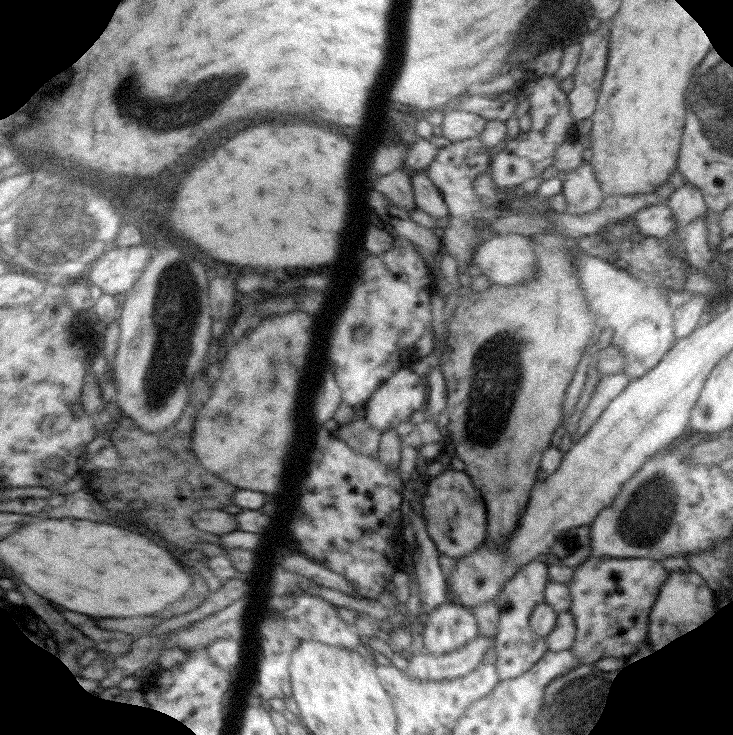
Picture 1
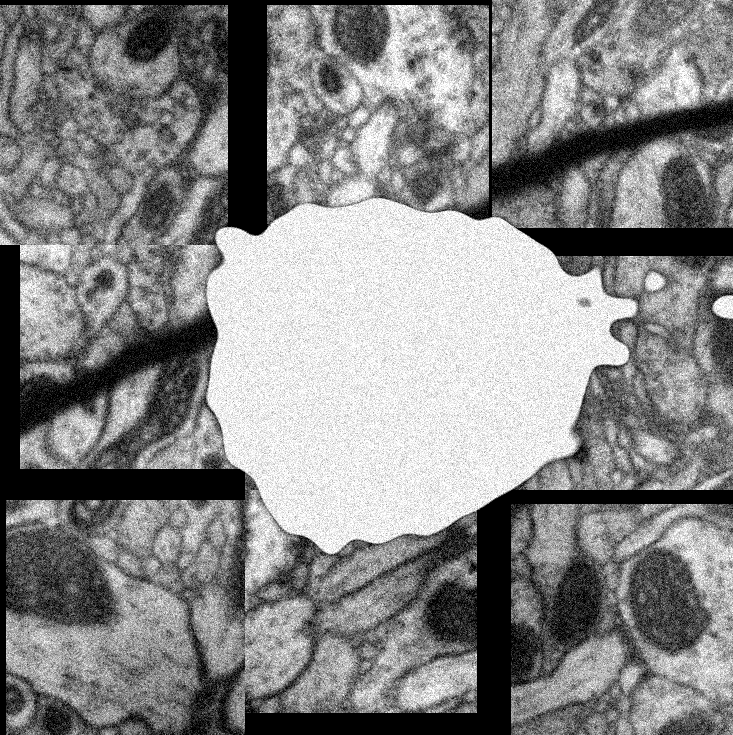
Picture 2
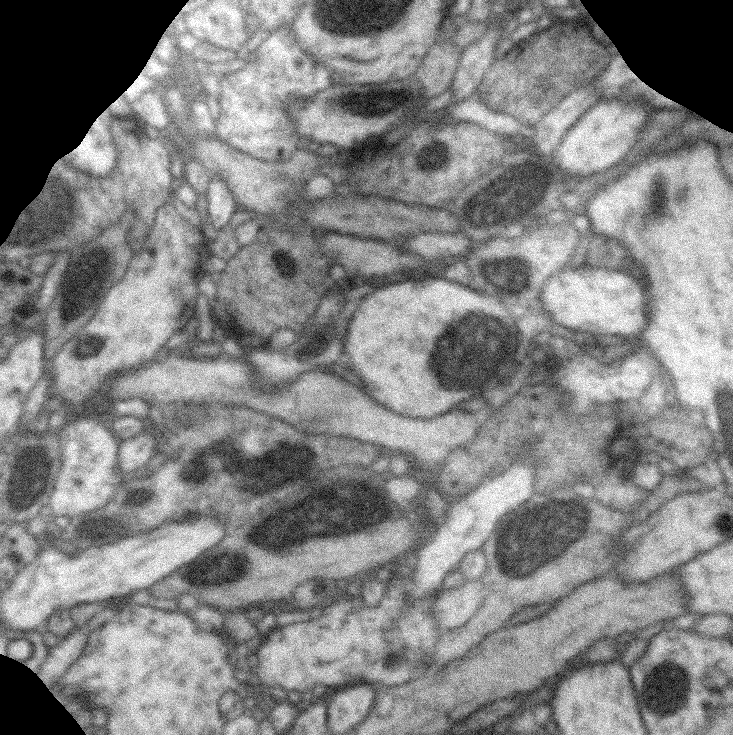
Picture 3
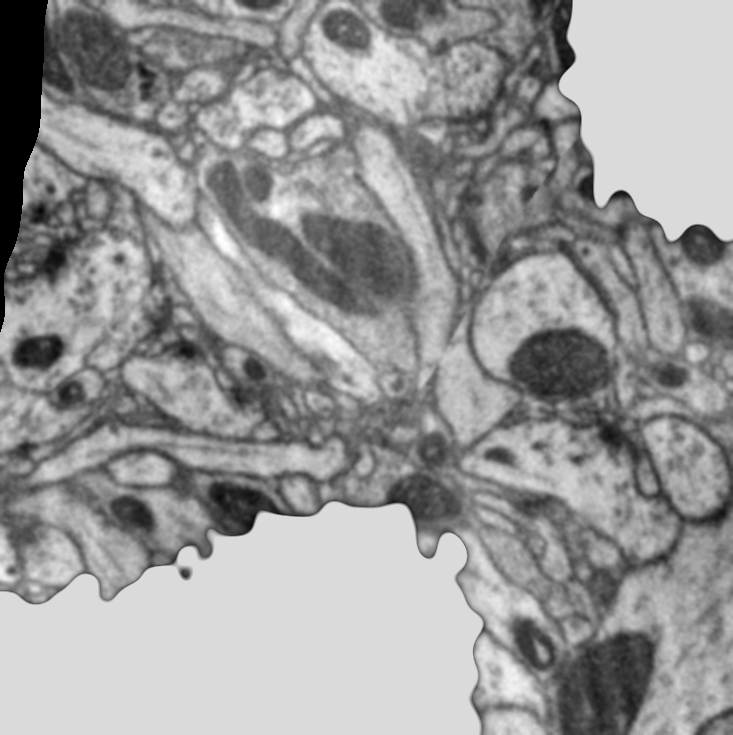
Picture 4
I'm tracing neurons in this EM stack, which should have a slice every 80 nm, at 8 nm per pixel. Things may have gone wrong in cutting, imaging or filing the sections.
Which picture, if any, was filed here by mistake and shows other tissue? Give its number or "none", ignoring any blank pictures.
1

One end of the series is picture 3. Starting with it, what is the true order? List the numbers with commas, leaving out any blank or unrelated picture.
3, 4, 2

